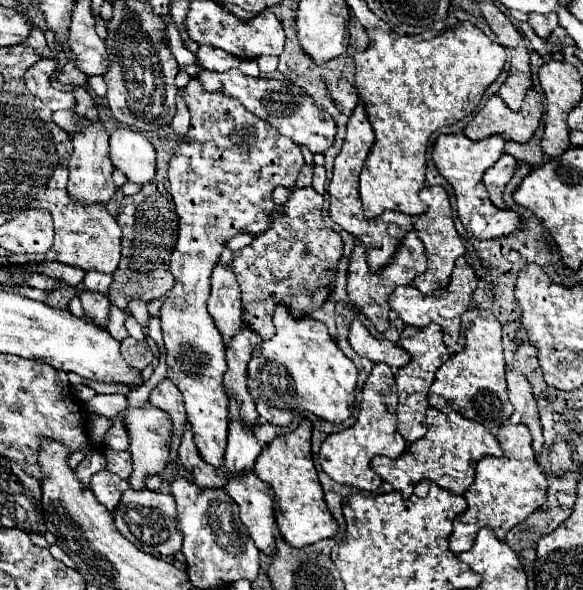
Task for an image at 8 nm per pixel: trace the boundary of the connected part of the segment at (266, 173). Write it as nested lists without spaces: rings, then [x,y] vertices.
[[[190,79],[184,89],[184,101],[192,121],[168,169],[170,195],[178,213],[178,243],[170,257],[176,285],[166,295],[160,321],[168,351],[168,377],[184,397],[196,447],[204,461],[220,469],[228,435],[228,395],[222,387],[226,347],[206,309],[210,275],[228,239],[238,233],[258,235],[268,229],[272,211],[280,209],[272,201],[272,191],[278,185],[294,187],[304,157],[294,141],[288,141],[288,137],[268,127],[264,119],[246,111],[240,101],[224,93],[208,93],[196,79]]]

